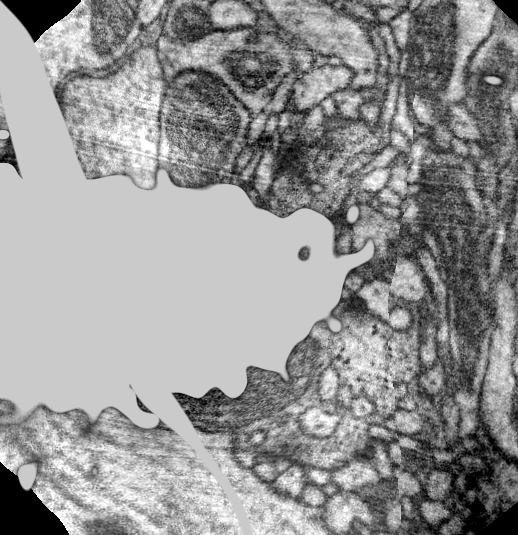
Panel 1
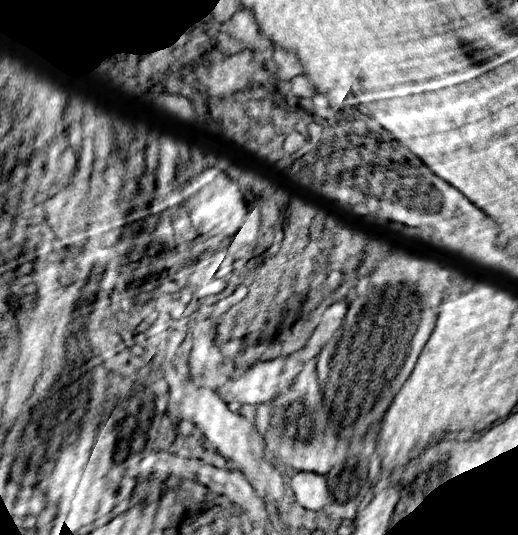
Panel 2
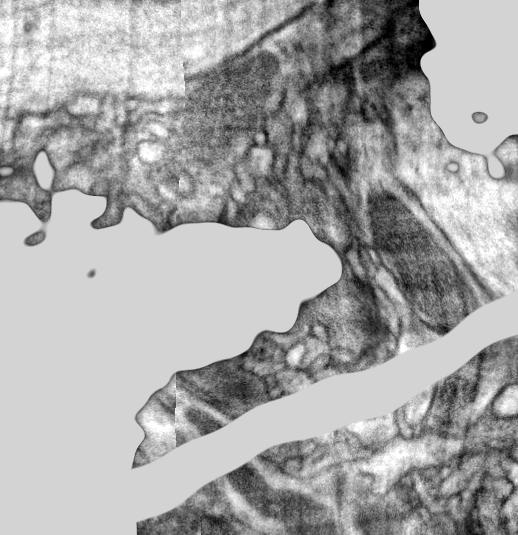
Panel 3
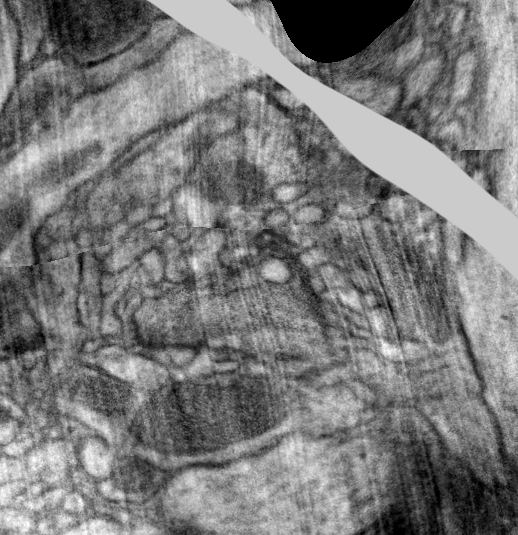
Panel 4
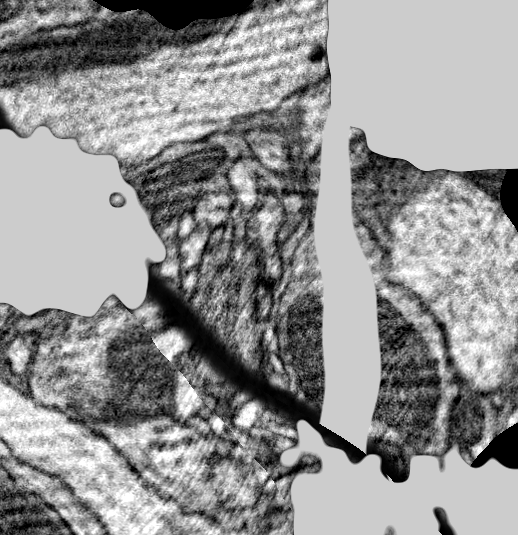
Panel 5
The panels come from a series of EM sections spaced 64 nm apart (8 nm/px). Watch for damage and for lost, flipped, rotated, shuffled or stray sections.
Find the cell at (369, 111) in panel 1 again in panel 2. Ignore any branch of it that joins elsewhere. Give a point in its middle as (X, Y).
(203, 359)

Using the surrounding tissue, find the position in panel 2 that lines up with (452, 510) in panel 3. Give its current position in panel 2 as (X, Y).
(189, 491)

